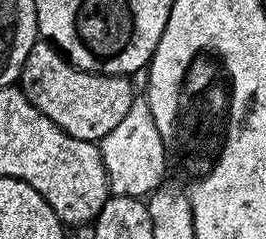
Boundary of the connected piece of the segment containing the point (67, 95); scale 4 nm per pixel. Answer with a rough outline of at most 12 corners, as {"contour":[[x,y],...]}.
{"contour":[[38,41],[18,86],[70,137],[101,141],[129,112],[126,75],[78,69]]}

